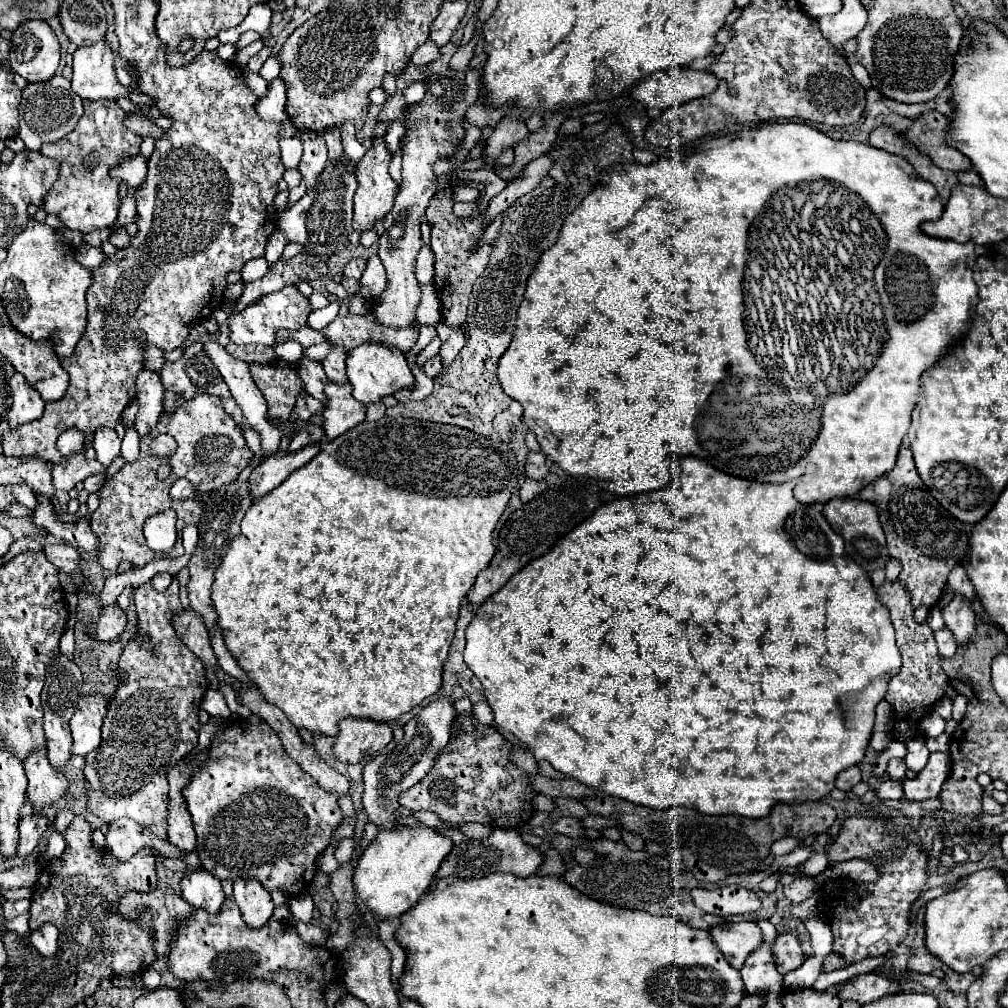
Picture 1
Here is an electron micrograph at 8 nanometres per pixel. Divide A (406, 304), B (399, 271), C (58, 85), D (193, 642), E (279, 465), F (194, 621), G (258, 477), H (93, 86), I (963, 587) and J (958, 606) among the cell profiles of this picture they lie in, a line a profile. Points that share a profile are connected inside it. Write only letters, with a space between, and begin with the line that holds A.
A B
C
D F
E G
H
I
J

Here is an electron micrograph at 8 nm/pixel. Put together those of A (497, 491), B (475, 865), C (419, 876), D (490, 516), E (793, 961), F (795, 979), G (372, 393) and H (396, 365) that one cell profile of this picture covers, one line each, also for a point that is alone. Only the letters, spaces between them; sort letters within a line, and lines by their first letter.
A D
B
C
E
F
G H

